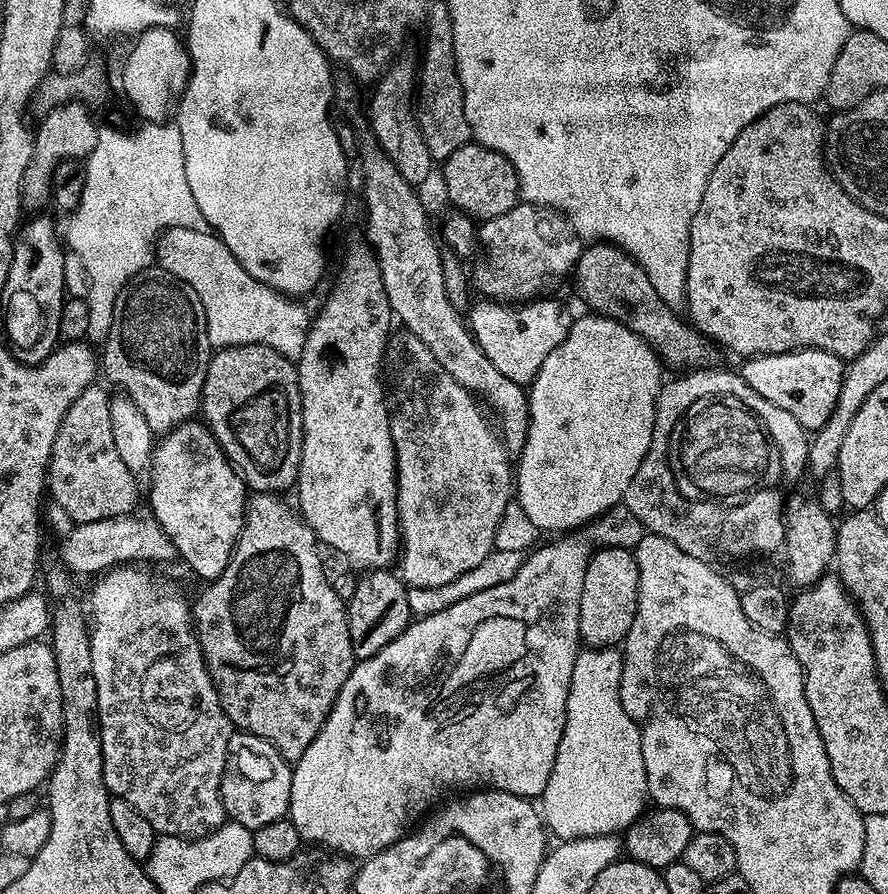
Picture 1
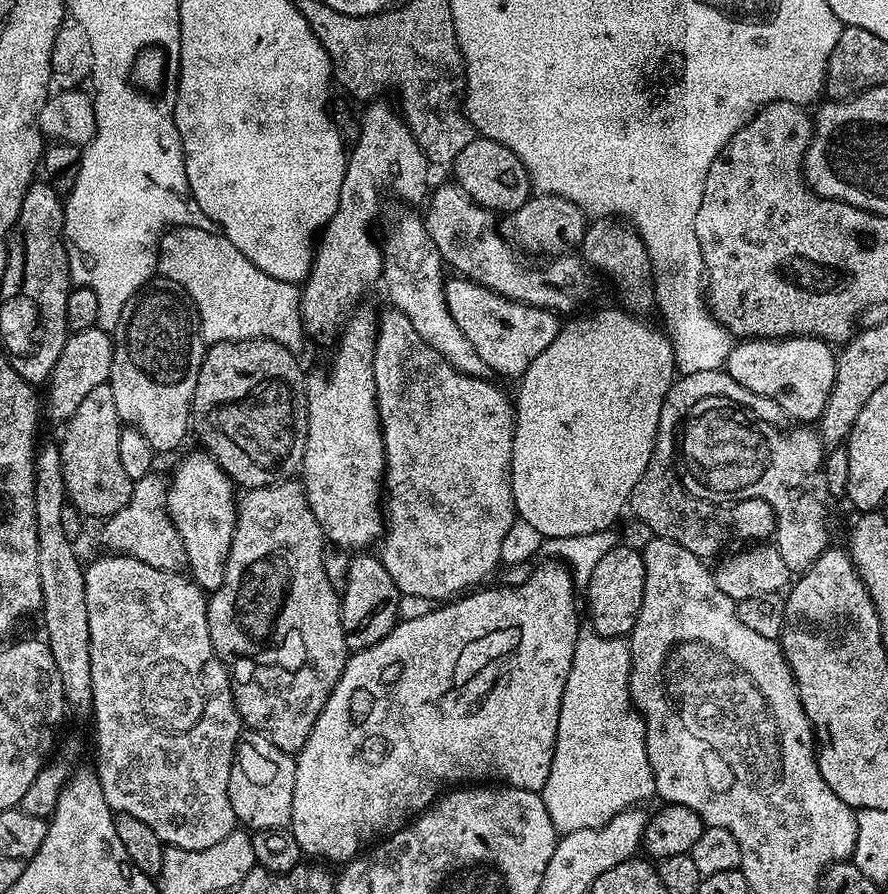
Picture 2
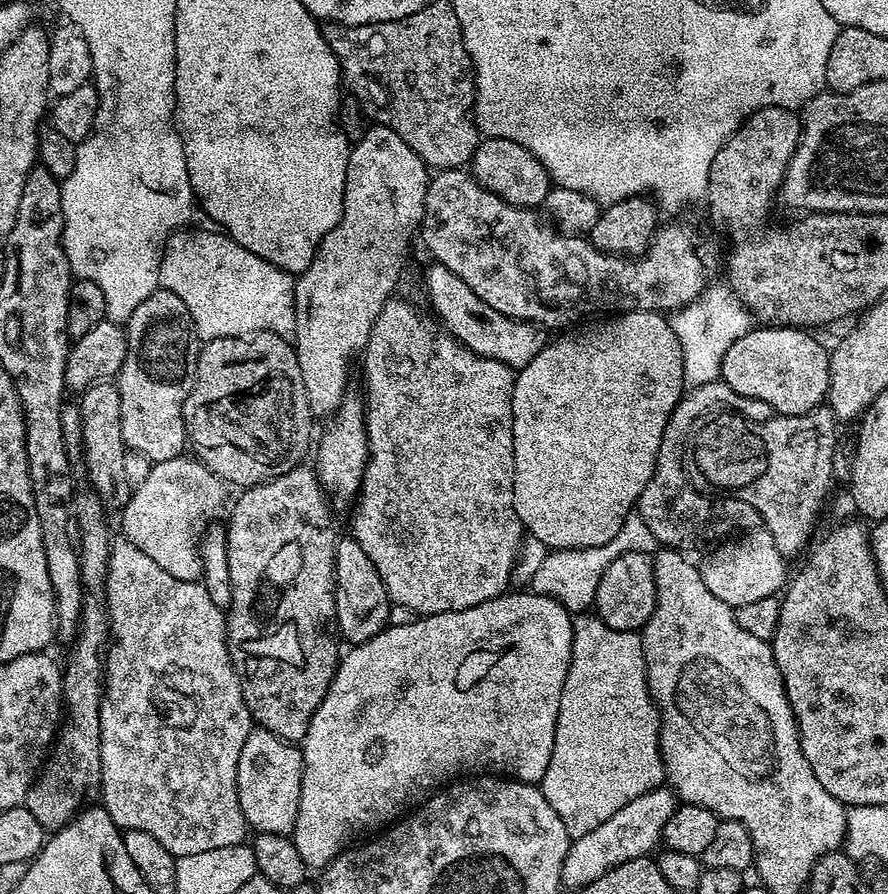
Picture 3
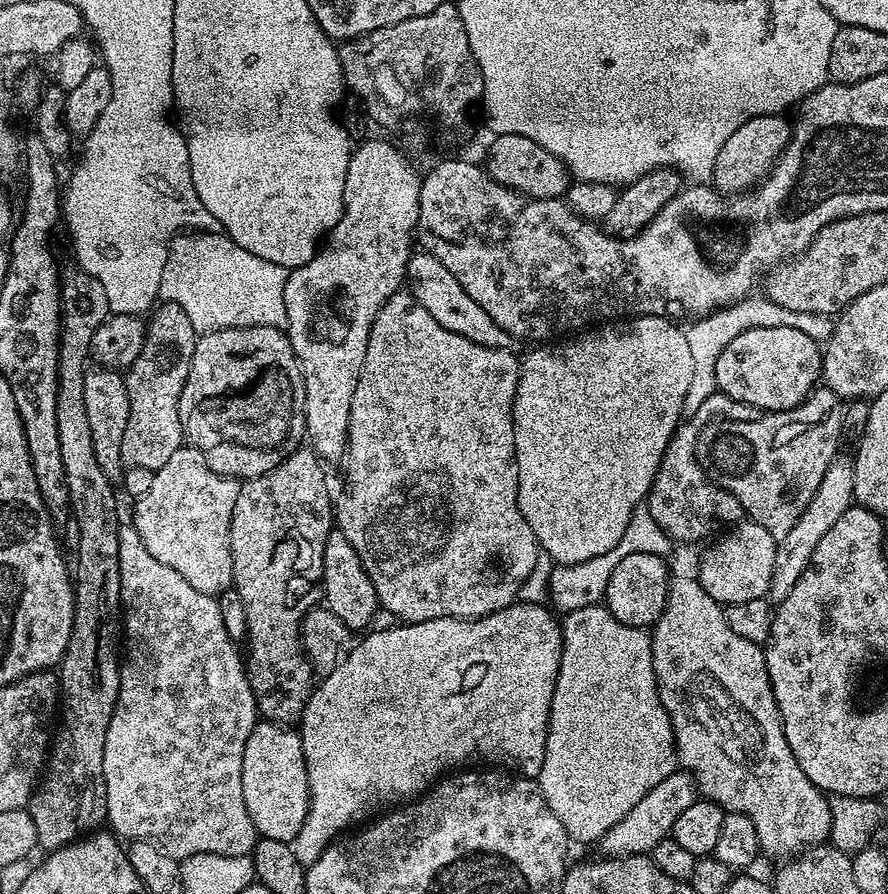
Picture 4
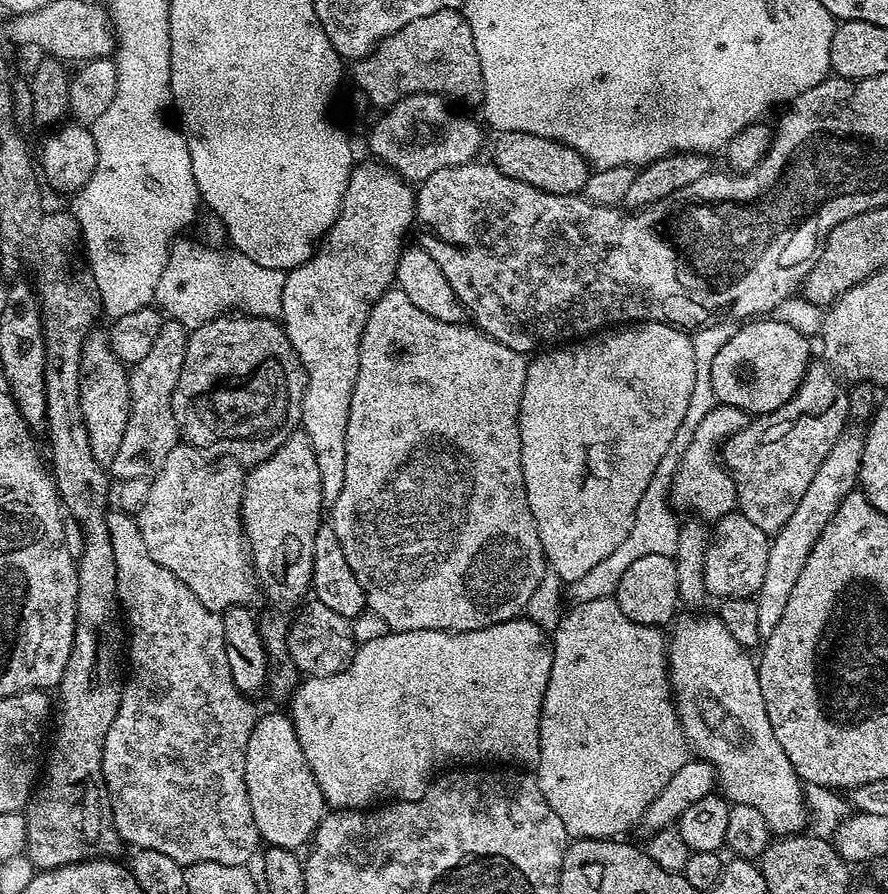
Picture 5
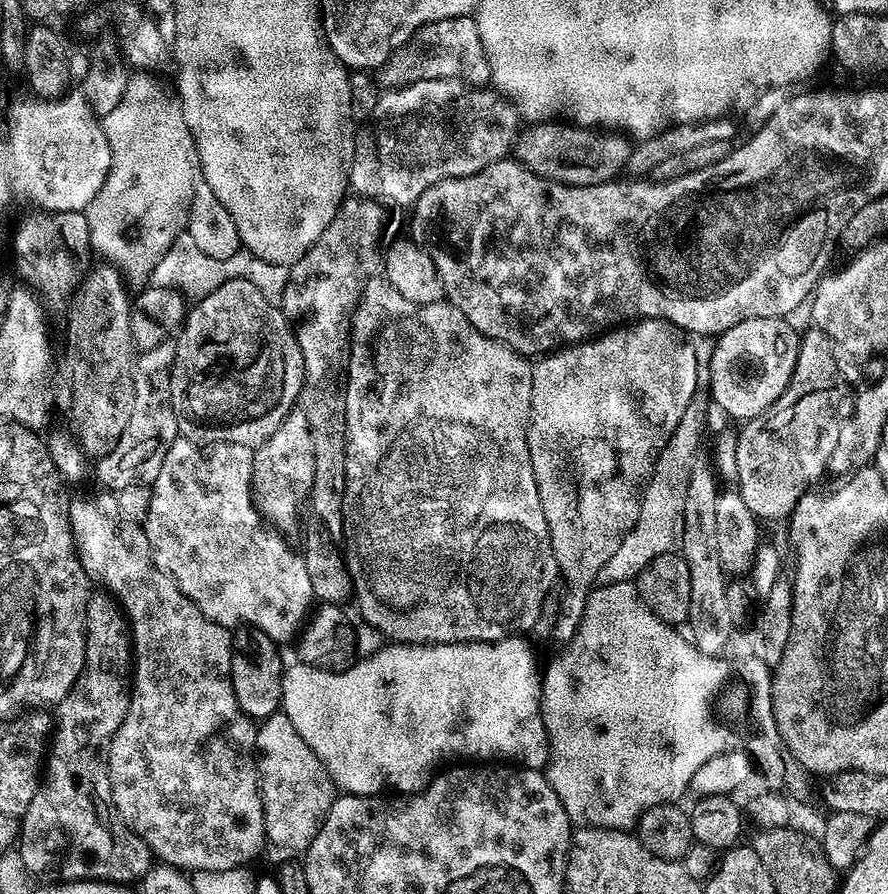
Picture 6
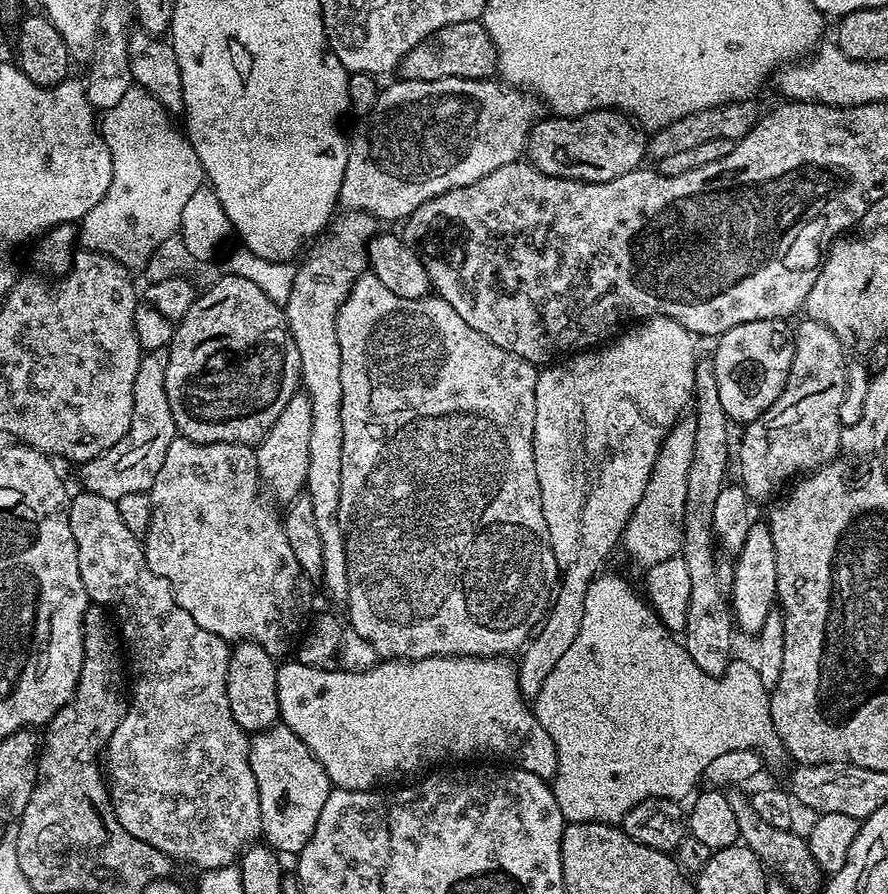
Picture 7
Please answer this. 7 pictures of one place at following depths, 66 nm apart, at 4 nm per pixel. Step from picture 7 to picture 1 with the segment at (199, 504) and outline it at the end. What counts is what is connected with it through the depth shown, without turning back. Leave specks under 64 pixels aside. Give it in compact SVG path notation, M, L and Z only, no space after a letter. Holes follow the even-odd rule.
M150 514L140 515L115 516L98 522L76 524L70 530L70 534L59 541L59 563L73 574L81 572L82 575L92 578L107 572L110 568L144 562L140 560L149 560L152 564L160 564L163 560L175 561L176 548L166 530L162 530L160 523Z

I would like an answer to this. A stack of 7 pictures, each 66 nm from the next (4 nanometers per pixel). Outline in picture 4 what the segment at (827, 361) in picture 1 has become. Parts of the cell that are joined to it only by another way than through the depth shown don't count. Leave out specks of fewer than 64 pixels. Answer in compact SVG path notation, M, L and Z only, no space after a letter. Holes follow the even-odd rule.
M790 326L746 330L738 334L722 354L718 354L716 363L717 389L738 402L746 402L746 406L760 409L764 414L797 408L817 387L821 376L821 345L814 338L802 334L802 330Z

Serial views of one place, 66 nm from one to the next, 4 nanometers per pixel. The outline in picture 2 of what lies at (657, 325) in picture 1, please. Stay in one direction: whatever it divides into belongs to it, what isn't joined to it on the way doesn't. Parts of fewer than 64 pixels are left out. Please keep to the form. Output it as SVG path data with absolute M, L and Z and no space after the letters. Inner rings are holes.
M596 218L585 227L584 237L578 241L579 251L582 259L589 268L600 272L604 276L609 276L616 283L616 292L620 295L619 303L627 311L633 314L648 314L644 312L653 311L654 308L654 269L652 261L648 258L648 251L642 242L642 238L631 224L619 218Z

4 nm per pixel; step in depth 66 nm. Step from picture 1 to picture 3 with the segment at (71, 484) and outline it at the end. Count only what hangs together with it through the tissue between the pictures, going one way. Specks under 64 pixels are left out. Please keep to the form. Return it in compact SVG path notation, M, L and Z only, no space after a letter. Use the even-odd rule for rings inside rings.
M101 382L85 388L80 400L80 433L82 461L88 471L91 491L100 495L105 505L122 506L132 496L133 485L126 482L124 468L125 446L122 438L122 398L115 383Z

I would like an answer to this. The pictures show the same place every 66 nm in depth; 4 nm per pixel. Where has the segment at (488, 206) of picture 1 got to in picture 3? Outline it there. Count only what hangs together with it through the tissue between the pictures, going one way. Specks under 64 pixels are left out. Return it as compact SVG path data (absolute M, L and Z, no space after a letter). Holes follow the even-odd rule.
M510 138L481 139L472 155L470 171L482 187L519 208L539 209L547 201L548 192L554 186L546 166L542 166L542 162L538 162L538 158L524 146L510 142Z

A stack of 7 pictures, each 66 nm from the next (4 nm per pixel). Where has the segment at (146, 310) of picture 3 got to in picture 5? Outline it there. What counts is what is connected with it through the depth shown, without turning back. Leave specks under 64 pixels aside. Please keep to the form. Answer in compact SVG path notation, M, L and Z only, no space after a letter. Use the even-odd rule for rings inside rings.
M165 319L146 358L131 365L128 385L132 413L126 422L126 434L122 434L122 447L118 449L118 454L114 454L114 462L110 466L111 475L117 481L151 477L166 462L166 454L170 454L170 450L174 450L181 439L180 428L174 418L172 399L174 386L178 386L178 374L182 374L182 362L186 362L188 333L189 329L178 321Z

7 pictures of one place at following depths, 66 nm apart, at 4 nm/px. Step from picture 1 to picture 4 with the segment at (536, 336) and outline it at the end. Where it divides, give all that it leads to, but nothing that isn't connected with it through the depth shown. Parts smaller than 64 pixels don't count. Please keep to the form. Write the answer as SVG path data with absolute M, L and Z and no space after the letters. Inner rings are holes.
M413 251L412 257L408 259L406 280L416 301L426 306L438 326L446 326L446 330L454 330L454 334L462 334L470 338L470 342L478 342L478 346L513 347L513 337L502 330L502 326L498 326L498 322L494 322L494 318L490 318L490 314L486 314L486 310L482 310L482 306L478 306L478 302L474 302L466 290L462 290L462 282L458 282L458 278L454 278L454 274L450 274L450 270L446 270L446 266L442 266L442 262L438 262L431 252Z

